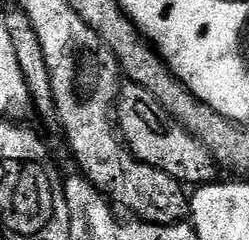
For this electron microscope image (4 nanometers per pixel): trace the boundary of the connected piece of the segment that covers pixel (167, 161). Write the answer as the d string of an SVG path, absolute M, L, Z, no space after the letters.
M128 82L121 87L120 93L116 96L114 123L124 145L137 158L170 174L170 178L174 178L180 184L199 185L200 175L208 167L213 167L214 161L202 146L202 142L198 142L198 138L194 138L180 124L171 119L159 104L150 102L148 91L137 84Z

